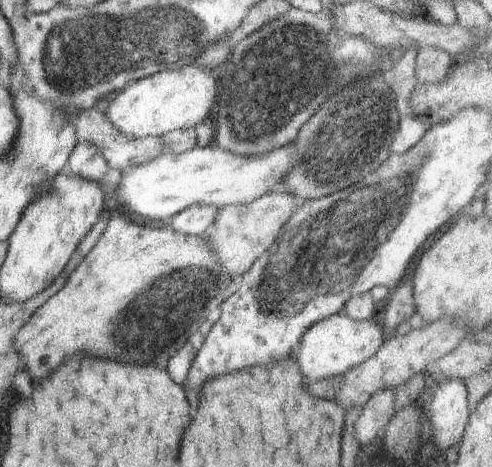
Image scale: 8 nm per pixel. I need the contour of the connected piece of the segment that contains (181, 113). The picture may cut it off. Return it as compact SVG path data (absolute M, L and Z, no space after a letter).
M198 64L169 68L143 79L137 79L112 95L105 116L120 134L128 138L163 137L165 134L197 126L209 117L216 96L212 74Z

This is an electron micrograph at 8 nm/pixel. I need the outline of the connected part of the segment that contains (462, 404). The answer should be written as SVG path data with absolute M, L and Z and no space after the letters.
M458 379L437 382L427 408L427 424L432 442L447 450L460 442L470 416L466 386Z

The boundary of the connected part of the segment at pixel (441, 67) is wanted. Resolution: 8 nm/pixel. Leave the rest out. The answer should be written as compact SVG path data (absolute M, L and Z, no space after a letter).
M434 48L420 50L416 58L416 80L418 80L416 86L422 88L427 84L442 82L453 65L454 58L444 50L434 50Z

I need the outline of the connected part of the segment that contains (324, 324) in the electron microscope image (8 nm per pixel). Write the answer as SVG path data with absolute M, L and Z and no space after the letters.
M344 311L316 322L304 332L298 348L296 364L308 382L343 376L347 371L366 362L382 348L385 330L373 320L352 320Z

